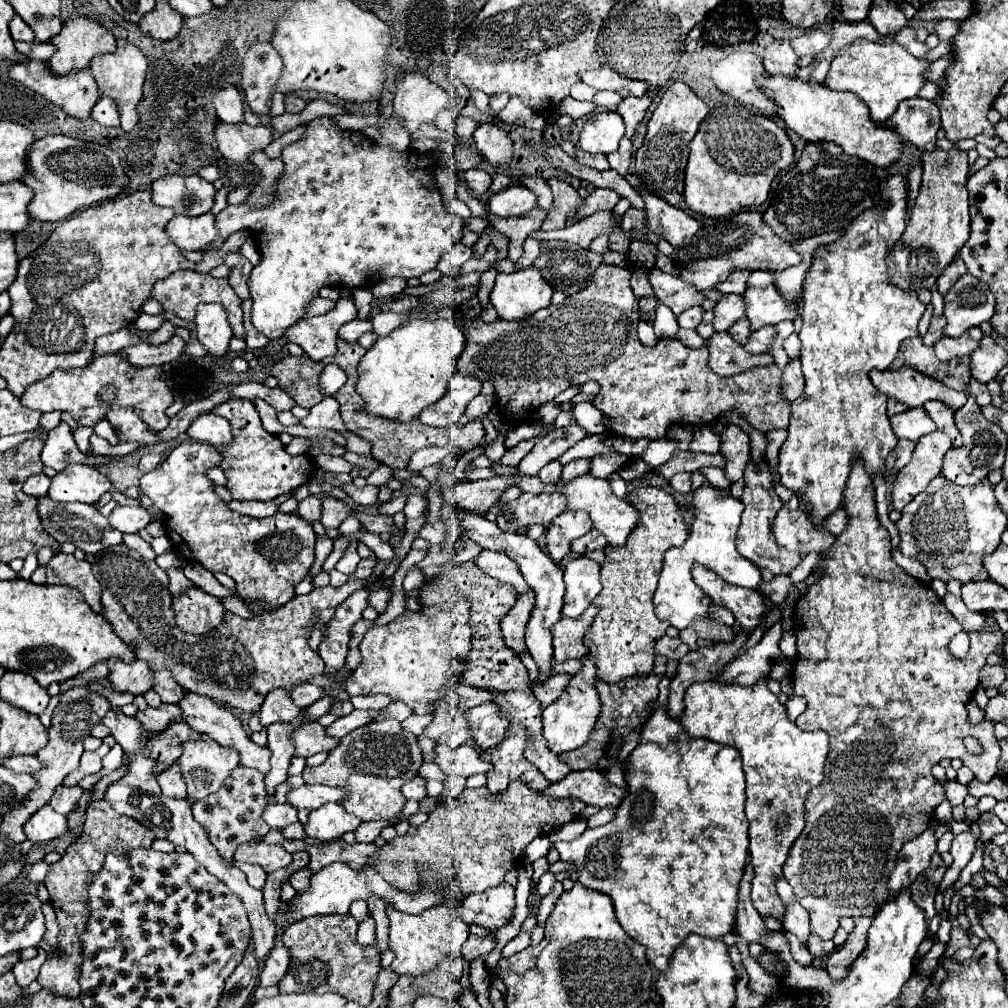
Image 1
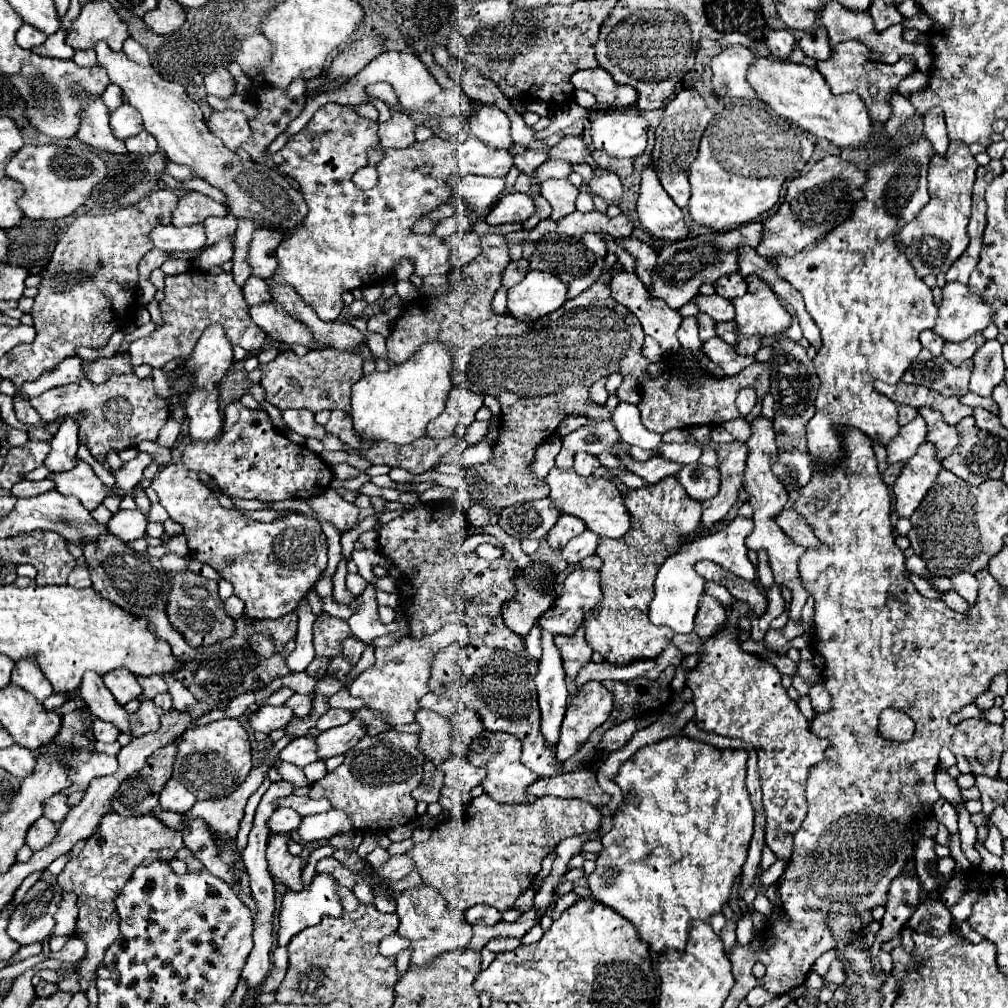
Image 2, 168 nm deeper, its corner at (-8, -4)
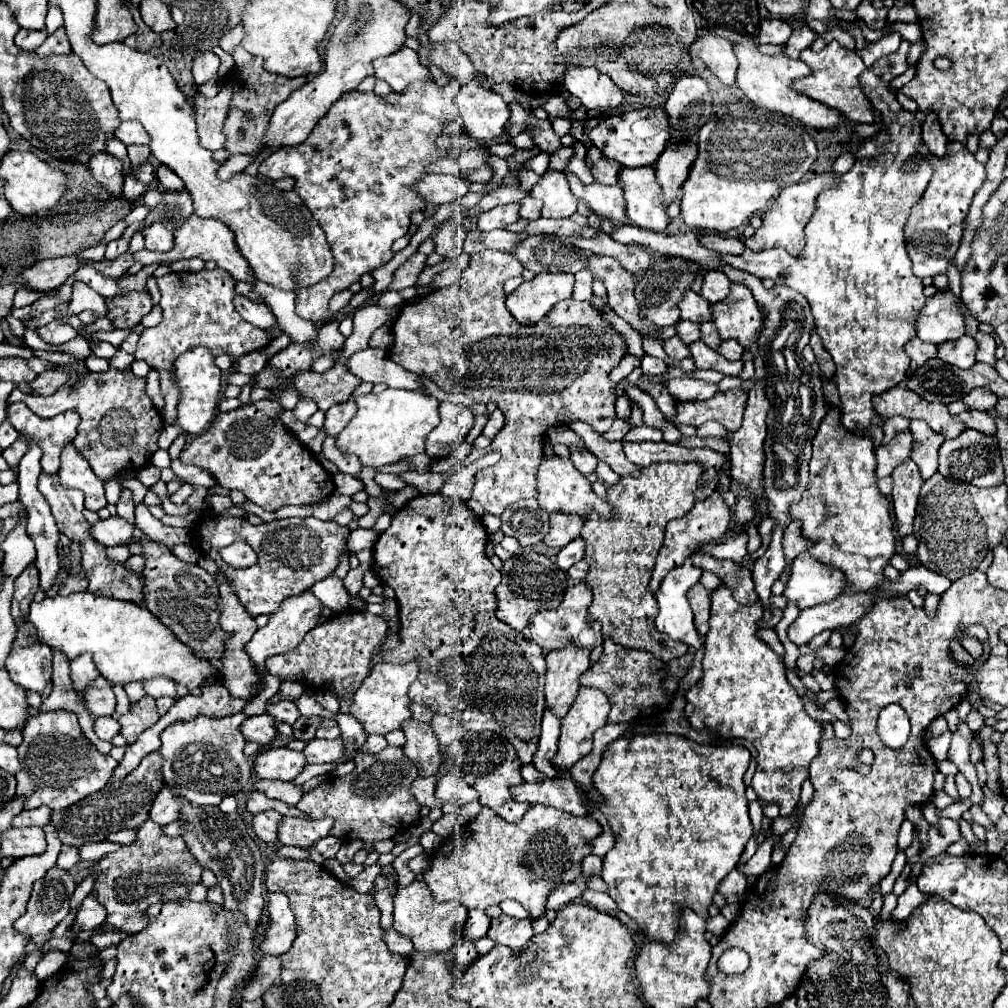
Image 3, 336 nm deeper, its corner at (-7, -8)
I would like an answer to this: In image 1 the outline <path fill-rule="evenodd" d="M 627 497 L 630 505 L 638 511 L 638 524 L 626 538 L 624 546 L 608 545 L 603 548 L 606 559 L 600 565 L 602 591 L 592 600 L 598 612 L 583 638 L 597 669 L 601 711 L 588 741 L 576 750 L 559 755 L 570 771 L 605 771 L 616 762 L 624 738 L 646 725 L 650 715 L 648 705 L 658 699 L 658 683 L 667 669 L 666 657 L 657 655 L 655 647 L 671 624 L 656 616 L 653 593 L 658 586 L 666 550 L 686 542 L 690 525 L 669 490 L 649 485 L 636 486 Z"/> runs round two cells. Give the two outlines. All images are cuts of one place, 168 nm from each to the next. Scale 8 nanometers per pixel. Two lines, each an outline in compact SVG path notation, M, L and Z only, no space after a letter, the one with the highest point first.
M649 485L636 486L627 497L630 505L638 511L638 524L626 538L624 546L608 545L603 548L606 559L600 565L602 591L592 600L598 612L583 638L596 666L597 680L608 684L652 673L657 656L656 642L666 635L666 629L671 626L656 616L653 593L658 586L666 550L684 544L690 529L669 490Z
M657 655L655 656L652 673L624 678L621 682L615 684L602 681L597 683L601 711L588 741L576 750L570 750L559 755L560 760L568 765L570 771L586 769L605 771L616 762L617 752L624 745L624 738L633 730L646 725L650 715L647 708L649 703L658 699L658 683L665 676L666 663L666 657Z

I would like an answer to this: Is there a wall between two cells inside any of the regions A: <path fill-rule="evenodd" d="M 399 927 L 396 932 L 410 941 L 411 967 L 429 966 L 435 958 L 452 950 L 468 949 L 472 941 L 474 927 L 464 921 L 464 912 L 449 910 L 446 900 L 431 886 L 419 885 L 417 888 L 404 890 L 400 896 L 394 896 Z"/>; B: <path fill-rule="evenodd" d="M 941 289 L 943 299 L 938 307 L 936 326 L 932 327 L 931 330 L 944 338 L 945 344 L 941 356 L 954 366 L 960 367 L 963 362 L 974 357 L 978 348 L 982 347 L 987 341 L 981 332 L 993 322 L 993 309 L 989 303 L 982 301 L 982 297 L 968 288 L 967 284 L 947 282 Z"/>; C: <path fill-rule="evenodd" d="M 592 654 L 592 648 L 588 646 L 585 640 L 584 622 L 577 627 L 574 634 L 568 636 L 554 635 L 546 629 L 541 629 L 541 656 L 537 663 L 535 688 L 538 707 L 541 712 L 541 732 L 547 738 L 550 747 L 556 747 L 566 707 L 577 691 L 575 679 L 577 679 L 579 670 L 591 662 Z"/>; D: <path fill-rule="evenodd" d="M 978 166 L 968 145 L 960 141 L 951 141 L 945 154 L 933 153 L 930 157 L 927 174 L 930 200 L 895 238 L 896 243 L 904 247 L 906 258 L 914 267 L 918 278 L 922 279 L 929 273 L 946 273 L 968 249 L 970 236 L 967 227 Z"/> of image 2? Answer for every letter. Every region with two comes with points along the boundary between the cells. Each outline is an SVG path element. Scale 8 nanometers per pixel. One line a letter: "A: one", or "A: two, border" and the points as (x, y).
A: one
B: two, border (980, 333), (978, 331), (972, 333), (962, 341), (945, 341)
C: two, border (555, 635), (553, 641), (559, 651), (567, 691), (571, 696)
D: one

